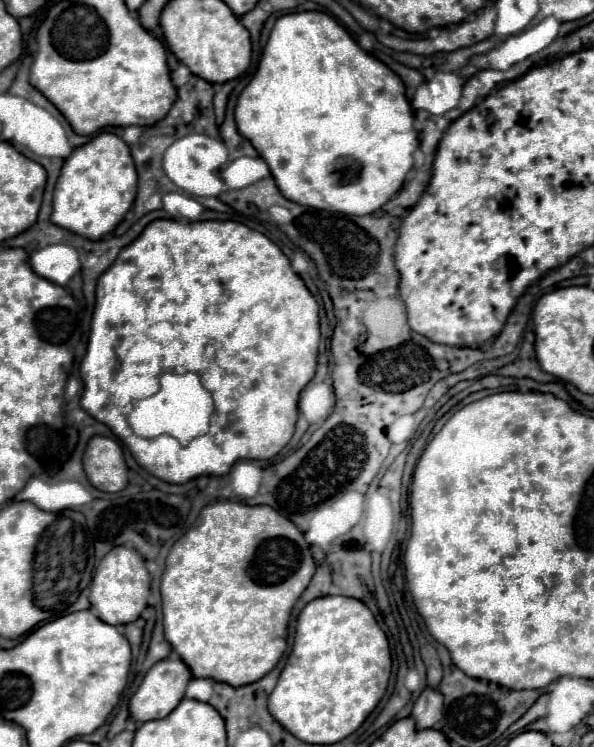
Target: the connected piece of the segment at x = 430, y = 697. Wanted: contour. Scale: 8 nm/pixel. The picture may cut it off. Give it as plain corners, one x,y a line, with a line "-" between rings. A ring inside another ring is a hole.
426,687
412,707
412,719
416,721
416,729
434,727
442,719
442,705
444,697
440,697
440,691

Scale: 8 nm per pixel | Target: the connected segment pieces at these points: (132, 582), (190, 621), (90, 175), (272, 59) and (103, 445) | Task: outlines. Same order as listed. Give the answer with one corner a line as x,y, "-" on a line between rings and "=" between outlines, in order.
116,547
112,549
96,567
92,585
90,585
89,601
92,613
96,613
108,625
124,625
132,623
146,609
150,595
150,577
144,565
144,557
132,547
=
218,501
212,505
206,505
194,527
190,531
186,531
170,549
168,557
166,557
166,569
160,581
160,593
162,593
162,615
164,615
164,637
166,641
172,645
172,649
180,655
180,659
188,665
192,677
204,677
204,679
214,679
220,683
228,683
232,687
240,687
240,685
248,685
254,683
258,679
262,679
270,669
274,669
274,665
280,661
282,653
286,651
286,635
288,635
288,621
290,621
290,611
296,603
296,599
302,595
302,591
308,587
312,575
316,571
312,553
308,543
304,541
302,531
284,515
280,515
276,509
268,507
268,505
244,505
238,501
=
100,133
86,145
76,147
64,159
54,187
54,211
50,221
90,241
110,233
132,207
136,197
136,167
130,147
114,133
=
324,11
288,13
288,15
282,15
276,21
276,25
274,25
274,29
268,37
268,43
264,47
258,71
256,71
254,79
246,85
246,89
240,93
234,115
238,131
256,147
260,157
268,163
268,167
272,171
272,177
274,177
278,189
282,191
282,195
286,199
290,199
294,203
300,203
300,205
314,207
314,209
330,209
330,211
344,213
344,215
368,215
368,213
374,213
376,209
380,209
402,187
402,183
406,179
404,177
406,171
410,171
412,165
414,165
412,155
420,145
418,131
414,129
412,109
410,109
410,103
406,101
404,83
382,61
368,55
340,23
=
94,435
88,441
82,463
88,481
100,491
116,493
128,483
128,467
124,463
122,447
110,437

